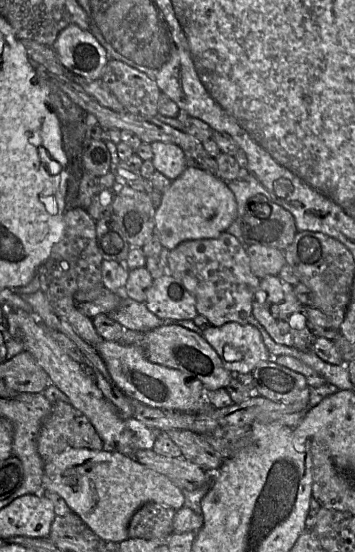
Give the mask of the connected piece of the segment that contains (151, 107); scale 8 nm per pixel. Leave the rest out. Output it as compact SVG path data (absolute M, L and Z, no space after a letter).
M109 59L101 80L127 112L147 117L158 114L161 91L145 73L122 61Z

